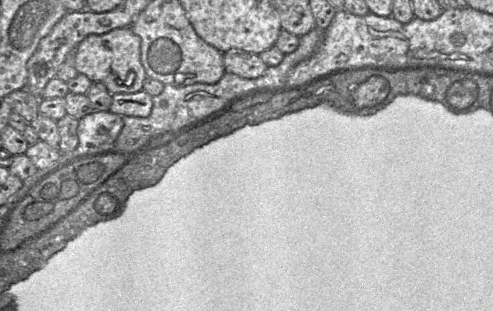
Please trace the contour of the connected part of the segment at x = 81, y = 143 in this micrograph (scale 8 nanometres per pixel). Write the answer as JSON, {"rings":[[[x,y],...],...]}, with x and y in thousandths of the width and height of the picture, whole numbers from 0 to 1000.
{"rings":[[[189,357],[158,389],[158,466],[140,492],[122,492],[118,534],[156,505],[227,486],[249,408],[247,370]]]}

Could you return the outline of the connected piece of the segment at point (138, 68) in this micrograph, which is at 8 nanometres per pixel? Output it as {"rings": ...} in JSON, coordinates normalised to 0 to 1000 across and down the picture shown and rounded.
{"rings":[[[264,84],[176,116],[154,151],[150,186],[162,238],[174,241],[187,267],[211,270],[227,305],[290,289],[290,267],[300,248],[286,199],[286,122]]]}

